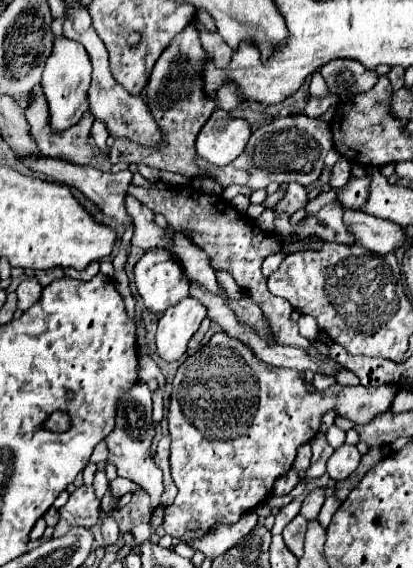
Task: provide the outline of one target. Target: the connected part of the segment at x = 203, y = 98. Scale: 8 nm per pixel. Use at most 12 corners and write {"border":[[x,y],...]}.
{"border":[[190,23],[164,49],[146,105],[164,143],[120,137],[112,163],[184,177],[194,139],[216,109],[204,91],[206,51]]}

